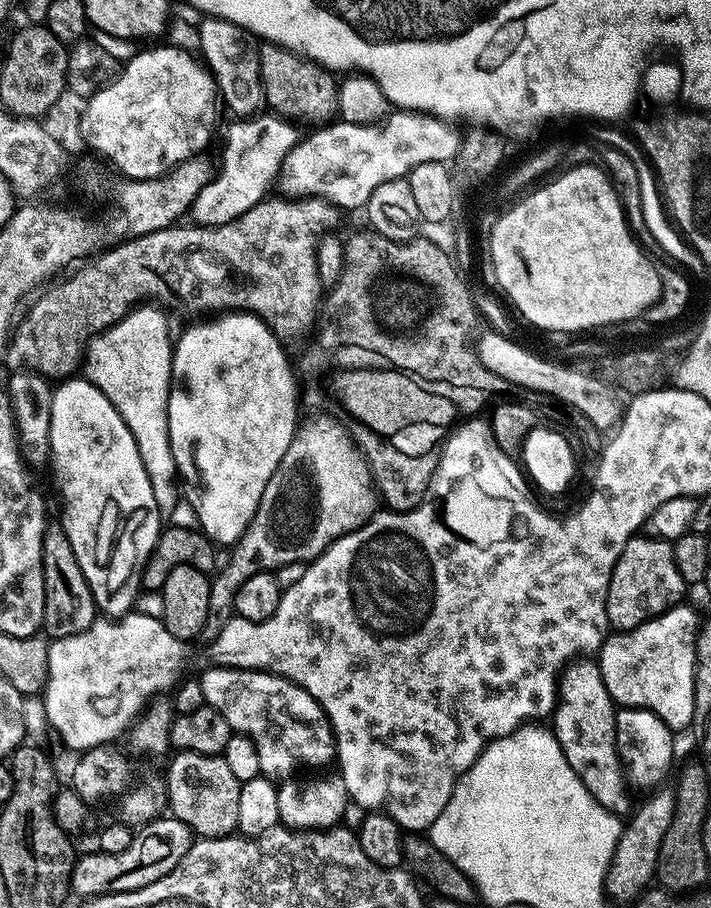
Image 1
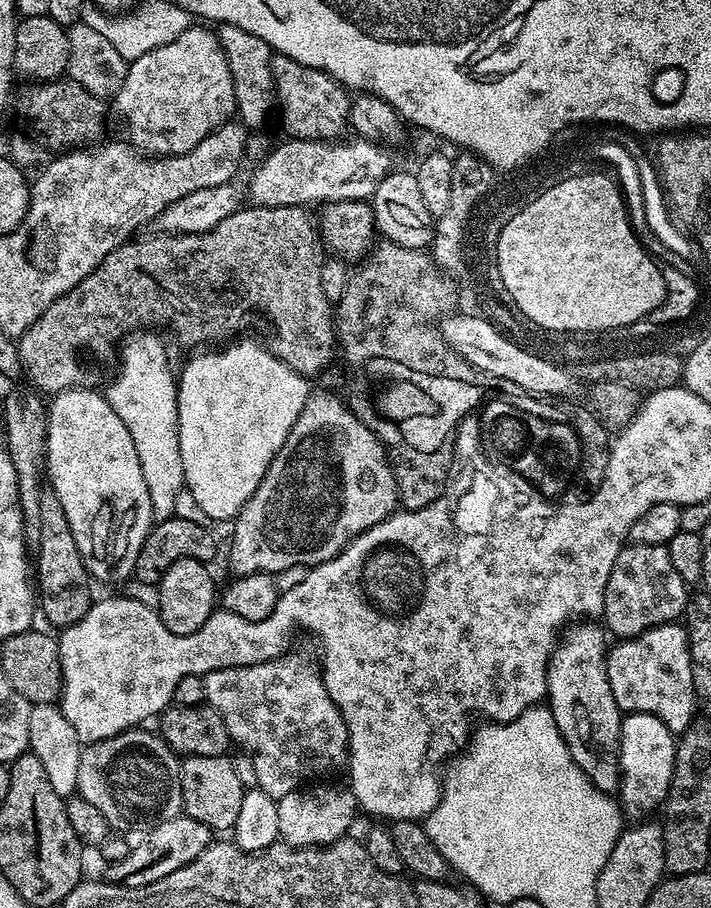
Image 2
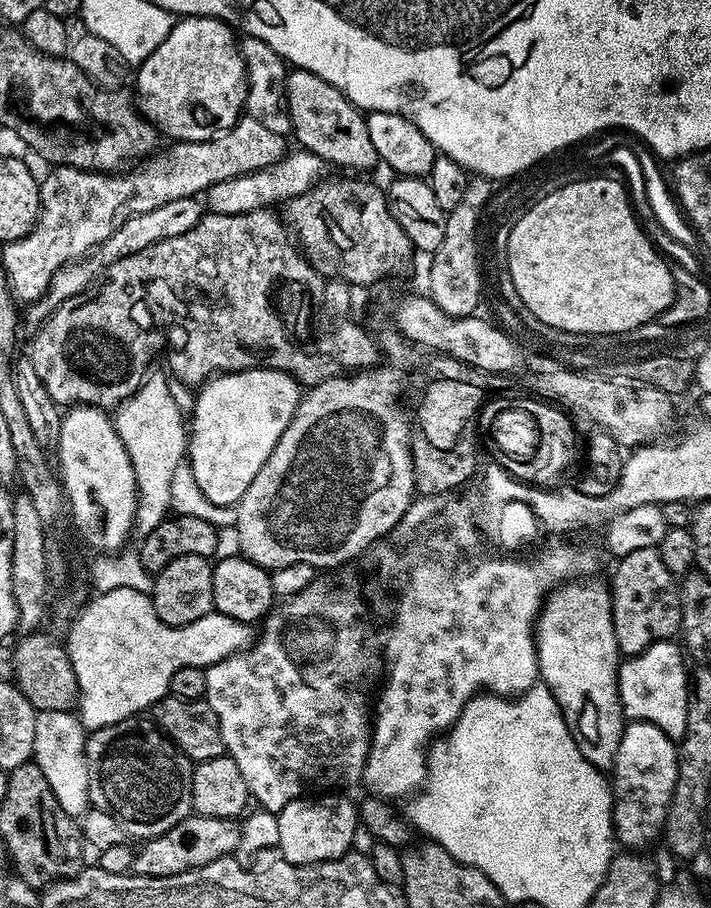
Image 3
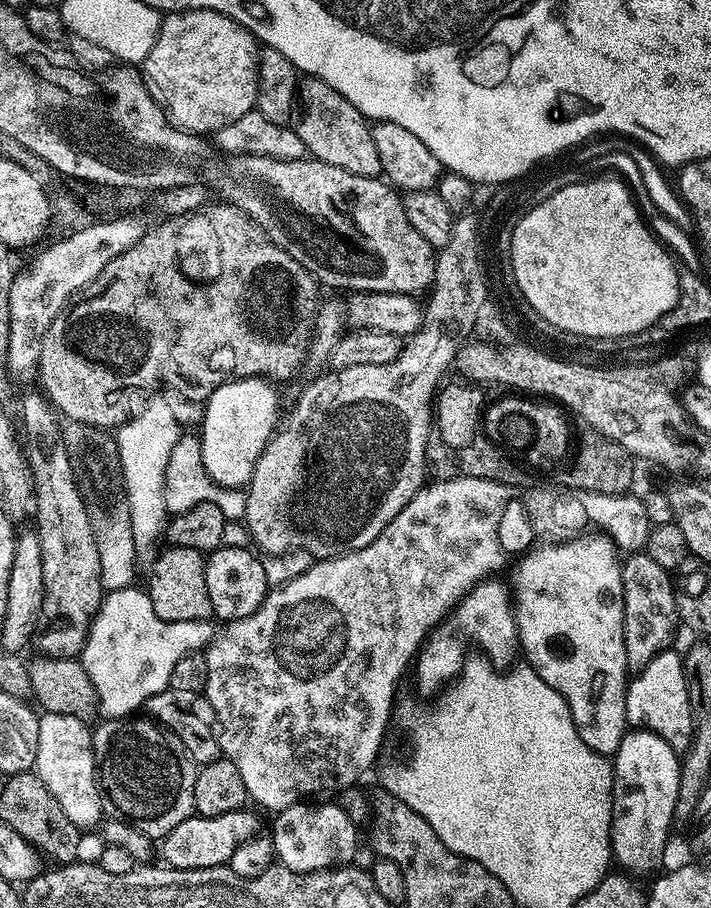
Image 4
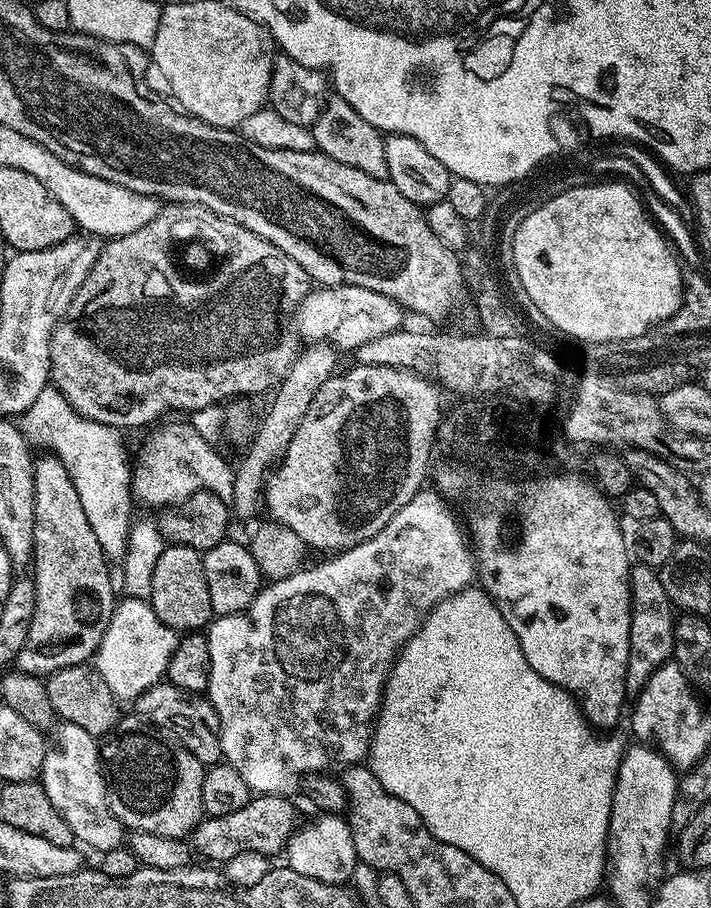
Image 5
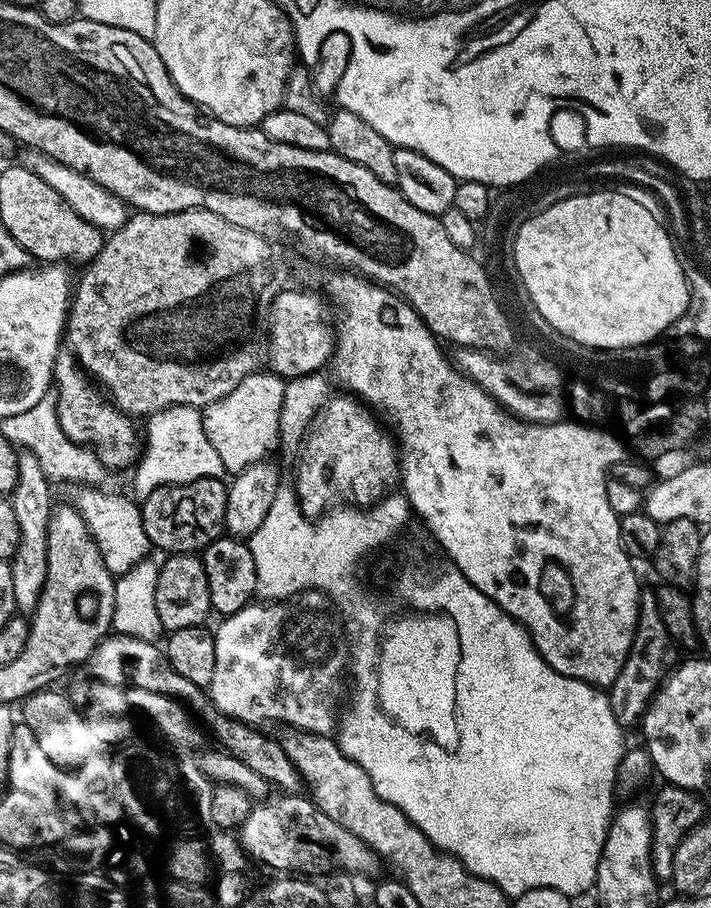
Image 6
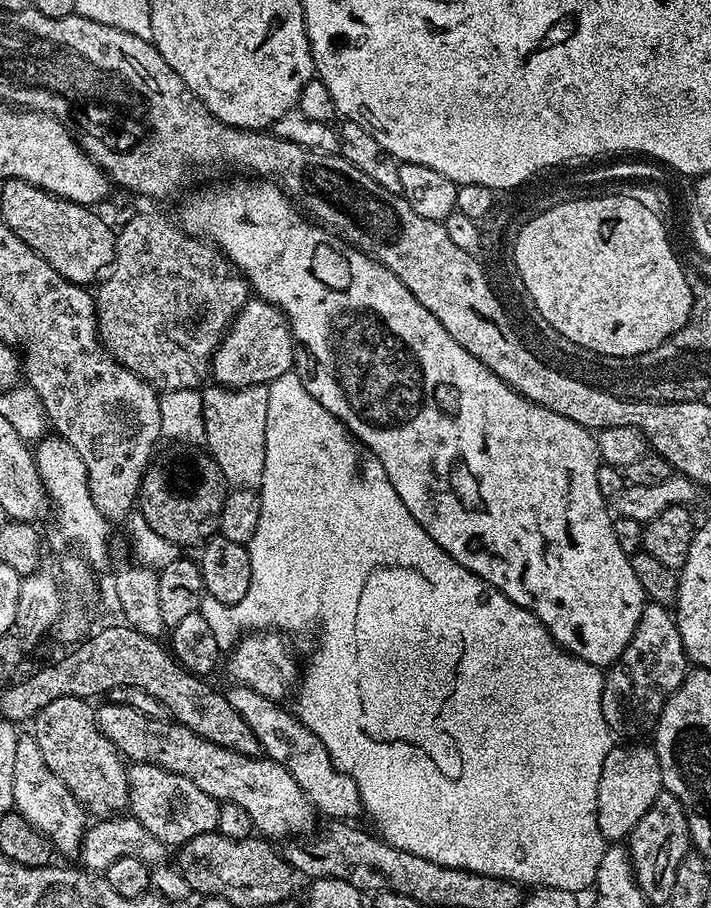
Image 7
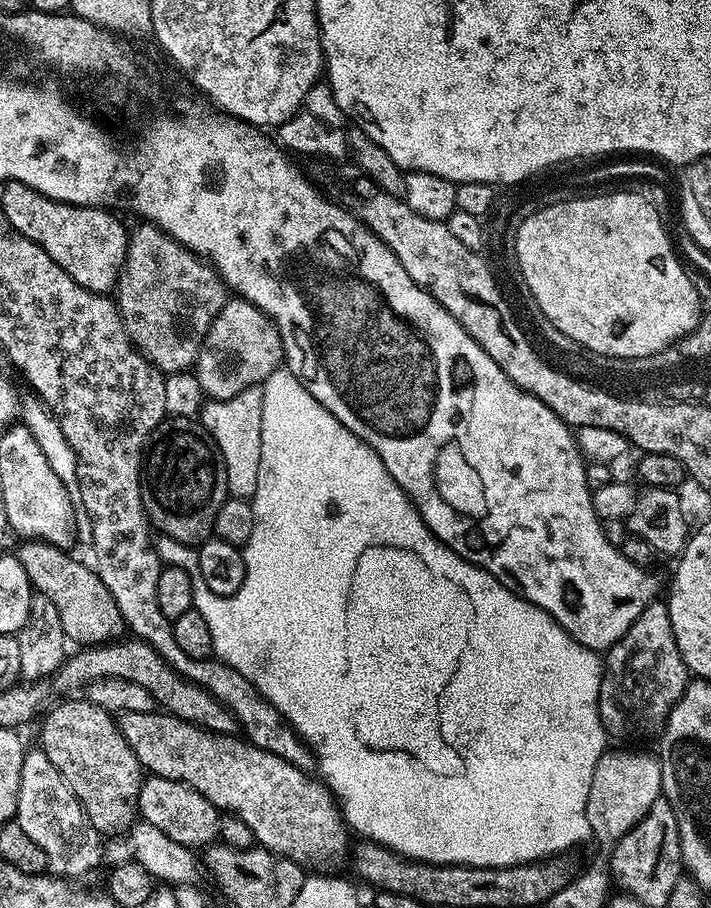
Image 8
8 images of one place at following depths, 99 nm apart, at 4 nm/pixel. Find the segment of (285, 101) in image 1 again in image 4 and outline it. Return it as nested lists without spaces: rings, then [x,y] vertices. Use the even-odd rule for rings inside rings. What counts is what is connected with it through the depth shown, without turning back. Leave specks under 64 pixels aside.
[[[308,78],[305,81],[305,84],[304,81],[302,84],[304,113],[301,116],[299,113],[295,129],[306,146],[308,156],[314,160],[330,162],[330,166],[338,166],[338,170],[350,170],[350,174],[379,177],[382,173],[382,158],[378,158],[378,146],[374,146],[372,124],[368,117],[363,116],[349,100],[342,98],[342,94],[338,94],[338,90],[334,90],[332,84],[323,84],[322,81],[315,78]]]

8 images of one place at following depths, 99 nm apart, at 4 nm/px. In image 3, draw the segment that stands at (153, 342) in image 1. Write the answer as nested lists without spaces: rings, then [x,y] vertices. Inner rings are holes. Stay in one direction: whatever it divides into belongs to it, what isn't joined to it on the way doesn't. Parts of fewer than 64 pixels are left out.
[[[153,371],[129,400],[114,412],[116,433],[130,454],[136,479],[135,531],[141,537],[166,519],[171,509],[171,483],[174,472],[186,460],[186,416],[175,405],[168,389],[168,380]]]

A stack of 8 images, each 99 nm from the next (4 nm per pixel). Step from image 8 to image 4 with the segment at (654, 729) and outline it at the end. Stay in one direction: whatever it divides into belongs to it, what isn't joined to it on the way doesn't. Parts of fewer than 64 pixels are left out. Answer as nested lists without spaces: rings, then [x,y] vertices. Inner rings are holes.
[[[643,550],[633,552],[621,563],[622,602],[624,621],[622,638],[626,642],[626,666],[629,673],[641,672],[658,654],[673,647],[672,635],[678,629],[676,599],[672,589],[672,576],[669,569],[658,566]]]

